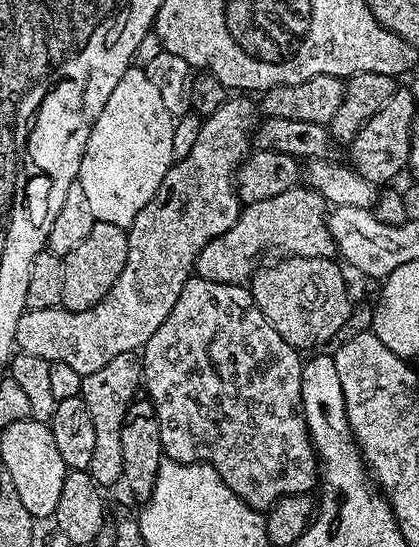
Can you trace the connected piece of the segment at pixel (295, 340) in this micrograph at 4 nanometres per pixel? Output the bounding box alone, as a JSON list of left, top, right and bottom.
[251,257,349,349]

